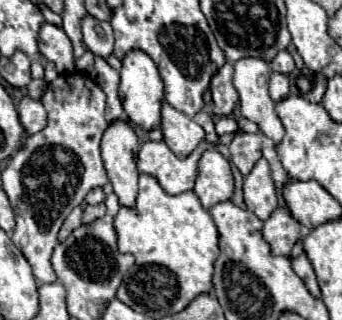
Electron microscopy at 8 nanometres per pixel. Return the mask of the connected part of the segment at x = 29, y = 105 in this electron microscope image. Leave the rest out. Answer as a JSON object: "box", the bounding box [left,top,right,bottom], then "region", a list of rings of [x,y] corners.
{"box":[19,95,47,135],"region":[[[29,95],[19,103],[19,119],[29,135],[39,133],[47,125],[47,111],[39,99],[31,99]]]}

